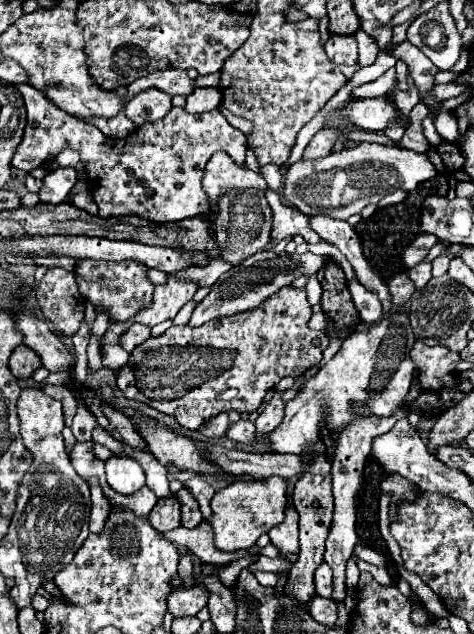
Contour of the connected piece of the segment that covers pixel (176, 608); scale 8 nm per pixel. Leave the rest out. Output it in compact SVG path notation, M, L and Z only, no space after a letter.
M193 586L189 590L179 588L171 592L171 596L167 598L167 608L173 614L173 618L195 616L205 604L207 604L207 590L199 586Z

